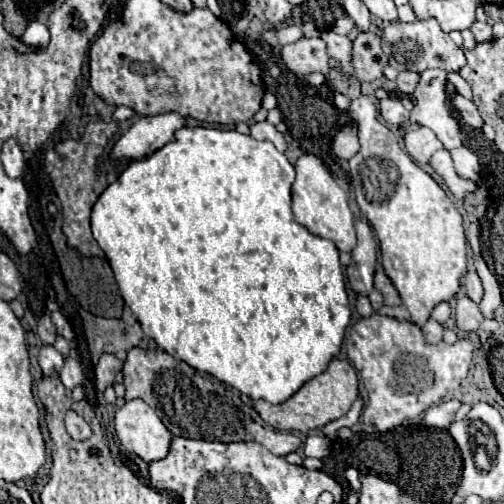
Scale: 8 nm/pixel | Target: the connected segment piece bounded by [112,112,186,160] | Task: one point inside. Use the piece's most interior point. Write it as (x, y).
(148, 134)

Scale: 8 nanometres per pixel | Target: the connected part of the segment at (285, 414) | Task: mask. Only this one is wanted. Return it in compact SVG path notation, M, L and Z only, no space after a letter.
M334 358L326 372L320 376L308 380L294 396L290 396L284 404L270 404L266 400L254 402L254 410L260 414L260 418L280 432L310 432L316 428L326 426L328 422L344 416L352 402L358 398L358 376L356 370L346 360Z

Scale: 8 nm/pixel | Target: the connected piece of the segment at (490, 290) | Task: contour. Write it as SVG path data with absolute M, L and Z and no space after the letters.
M472 254L472 260L474 260L476 272L478 272L478 276L480 276L482 284L484 284L484 298L482 298L482 302L480 302L480 310L482 310L482 314L484 314L486 318L492 318L496 306L502 302L498 282L496 282L496 278L490 274L490 270L488 270L482 254Z

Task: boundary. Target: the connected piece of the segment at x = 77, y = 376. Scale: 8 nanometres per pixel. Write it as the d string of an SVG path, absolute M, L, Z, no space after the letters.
M68 356L68 358L64 360L64 366L62 366L62 370L60 370L60 380L62 380L62 384L64 384L66 388L70 388L70 390L84 380L82 366L80 366L80 362L78 362L76 358Z

